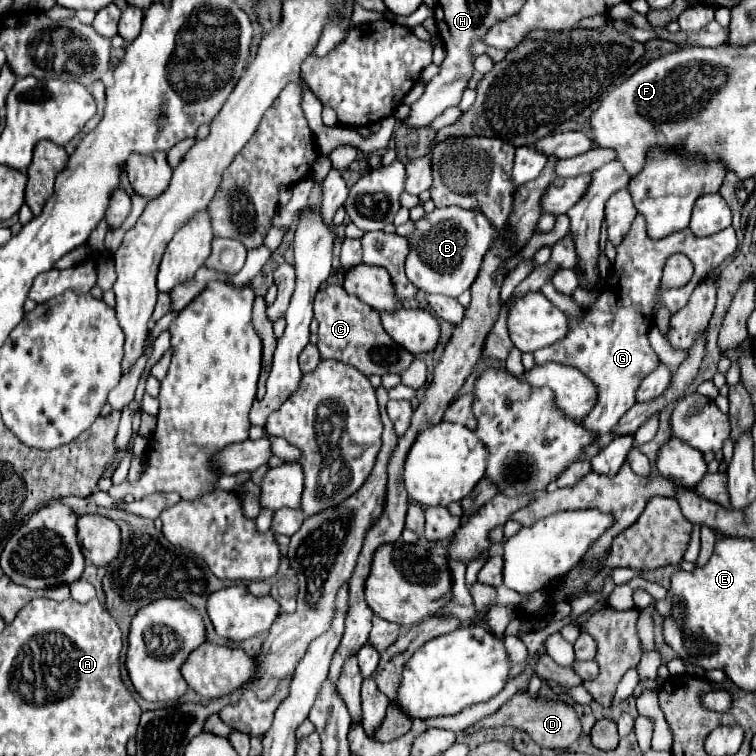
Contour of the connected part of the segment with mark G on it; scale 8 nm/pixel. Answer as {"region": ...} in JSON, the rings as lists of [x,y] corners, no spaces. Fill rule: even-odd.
{"region":[[[637,213],[629,233],[617,245],[617,257],[599,299],[587,307],[581,317],[569,317],[569,331],[559,343],[533,353],[535,365],[543,365],[547,361],[571,365],[595,381],[599,387],[599,401],[595,411],[591,411],[591,415],[581,423],[587,423],[587,427],[591,427],[591,431],[599,431],[599,435],[607,435],[619,417],[633,407],[635,391],[641,379],[659,367],[659,357],[651,349],[647,337],[649,329],[653,327],[657,309],[665,307],[671,315],[683,309],[697,283],[715,271],[731,253],[735,253],[735,249],[737,237],[733,227],[727,227],[709,237],[695,237],[687,227],[655,241],[647,235],[645,217]],[[673,253],[687,255],[695,267],[695,273],[691,281],[681,289],[661,289],[663,265]]]}

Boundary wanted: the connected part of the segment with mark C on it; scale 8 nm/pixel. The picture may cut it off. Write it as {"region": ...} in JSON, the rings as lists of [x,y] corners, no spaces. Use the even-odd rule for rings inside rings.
{"region":[[[327,285],[319,289],[315,297],[315,319],[319,321],[319,341],[317,349],[321,351],[321,359],[339,359],[347,365],[353,365],[363,375],[385,375],[405,371],[415,357],[387,335],[381,325],[381,319],[375,309],[367,307],[355,295],[349,295],[341,285]]]}

